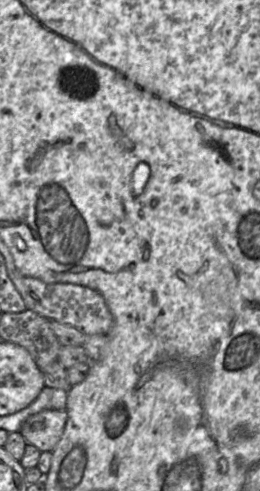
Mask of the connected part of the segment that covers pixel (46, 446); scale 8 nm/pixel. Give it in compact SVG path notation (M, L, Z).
M43 410L29 416L21 426L20 433L27 444L36 446L41 452L52 452L59 442L67 422L67 411L64 410Z

